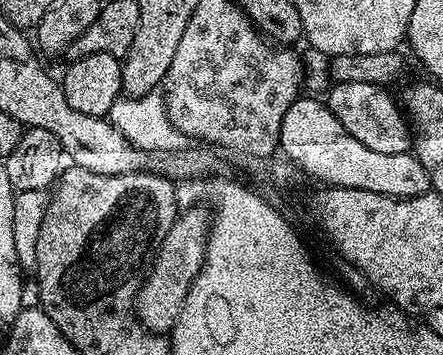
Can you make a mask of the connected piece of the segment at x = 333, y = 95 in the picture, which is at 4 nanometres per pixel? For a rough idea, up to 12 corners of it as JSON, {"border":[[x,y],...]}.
{"border":[[333,83],[330,113],[374,153],[409,153],[410,124],[391,90]]}

